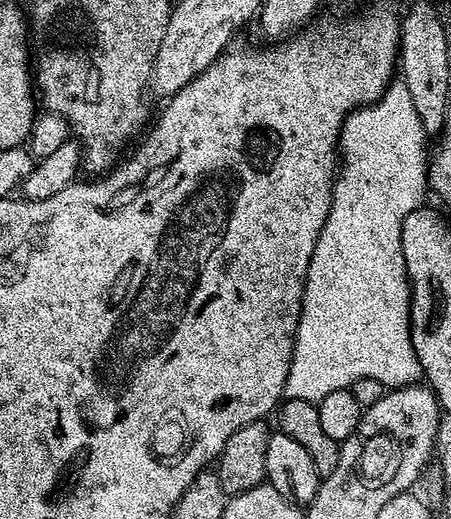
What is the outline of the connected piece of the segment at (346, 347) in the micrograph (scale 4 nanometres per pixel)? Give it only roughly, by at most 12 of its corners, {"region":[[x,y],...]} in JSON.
{"region":[[403,79],[340,131],[284,395],[421,379],[402,222],[426,133]]}

